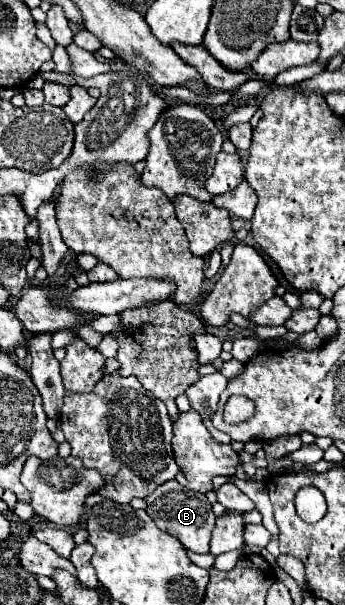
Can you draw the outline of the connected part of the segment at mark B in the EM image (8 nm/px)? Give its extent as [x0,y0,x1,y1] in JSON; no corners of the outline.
[146,479,216,553]

